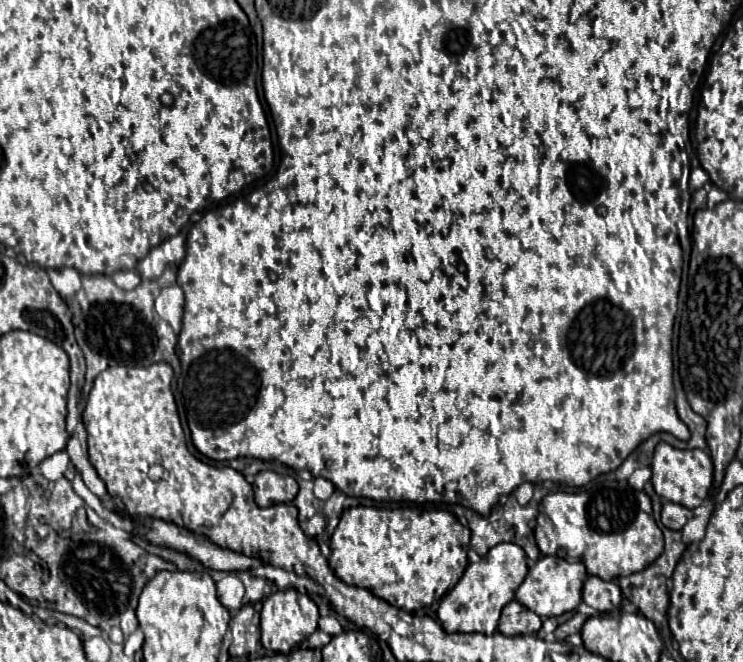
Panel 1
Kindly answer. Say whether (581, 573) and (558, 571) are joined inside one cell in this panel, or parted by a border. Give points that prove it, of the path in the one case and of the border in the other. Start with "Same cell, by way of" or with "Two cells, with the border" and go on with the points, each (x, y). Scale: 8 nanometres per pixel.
Same cell, by way of (568, 566)

